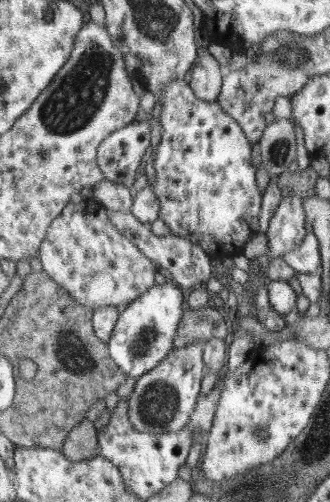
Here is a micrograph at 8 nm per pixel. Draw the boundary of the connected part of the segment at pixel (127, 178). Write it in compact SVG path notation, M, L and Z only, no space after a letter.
M148 118L132 122L103 141L97 160L107 182L132 189L140 160L152 144L151 127Z

